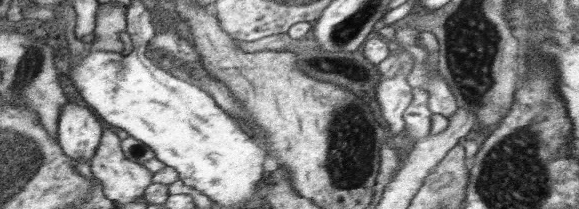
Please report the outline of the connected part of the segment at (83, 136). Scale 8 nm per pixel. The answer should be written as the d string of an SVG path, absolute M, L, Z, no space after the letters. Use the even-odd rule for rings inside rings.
M69 102L62 111L60 119L60 142L66 149L67 155L72 158L85 159L91 165L94 157L97 156L98 149L102 145L103 123L101 119L93 113L93 108L79 105L79 103Z

